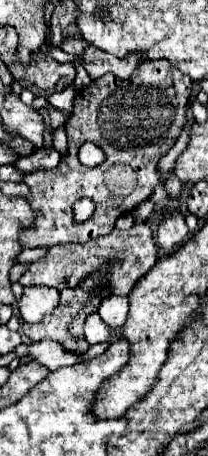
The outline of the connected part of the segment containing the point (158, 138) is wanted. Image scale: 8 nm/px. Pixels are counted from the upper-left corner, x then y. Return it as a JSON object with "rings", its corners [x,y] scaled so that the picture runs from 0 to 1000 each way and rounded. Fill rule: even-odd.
{"rings":[[[798,132],[683,136],[615,175],[567,175],[538,162],[510,162],[471,175],[442,175],[413,193],[375,197],[346,254],[317,268],[327,338],[298,342],[288,360],[260,373],[173,373],[125,382],[106,395],[144,412],[125,439],[163,461],[163,504],[125,504],[125,513],[106,513],[106,544],[183,544],[221,535],[250,539],[288,531],[394,535],[433,522],[510,518],[529,513],[529,504],[548,504],[548,491],[577,474],[635,465],[673,443],[712,439],[769,399],[750,373],[760,351],[837,320],[894,272],[894,228],[913,211],[923,175],[837,154],[837,145],[817,145],[817,136]],[[404,311],[452,311],[510,333],[510,355],[462,373],[413,373],[413,364],[394,364],[375,351],[375,329]],[[385,434],[433,434],[462,447],[462,469],[442,469],[442,478],[404,491],[365,491],[337,482],[337,452]]]}

